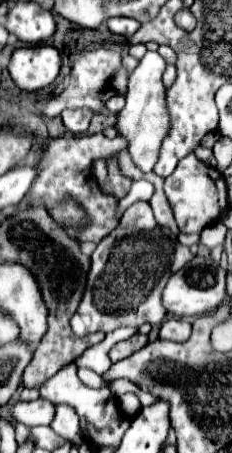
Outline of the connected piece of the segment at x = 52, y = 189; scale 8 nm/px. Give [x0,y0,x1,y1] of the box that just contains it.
[31,133,129,243]

